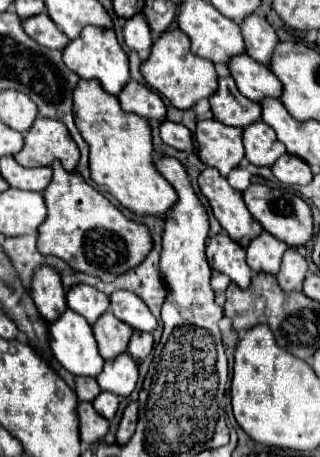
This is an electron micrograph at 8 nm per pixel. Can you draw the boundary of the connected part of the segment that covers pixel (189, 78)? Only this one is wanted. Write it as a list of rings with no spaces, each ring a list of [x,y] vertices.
[[[166,30],[154,44],[148,60],[142,62],[140,72],[150,88],[158,90],[176,108],[192,108],[198,100],[208,98],[218,88],[218,76],[212,62],[196,58],[190,52],[190,38],[182,30]]]

